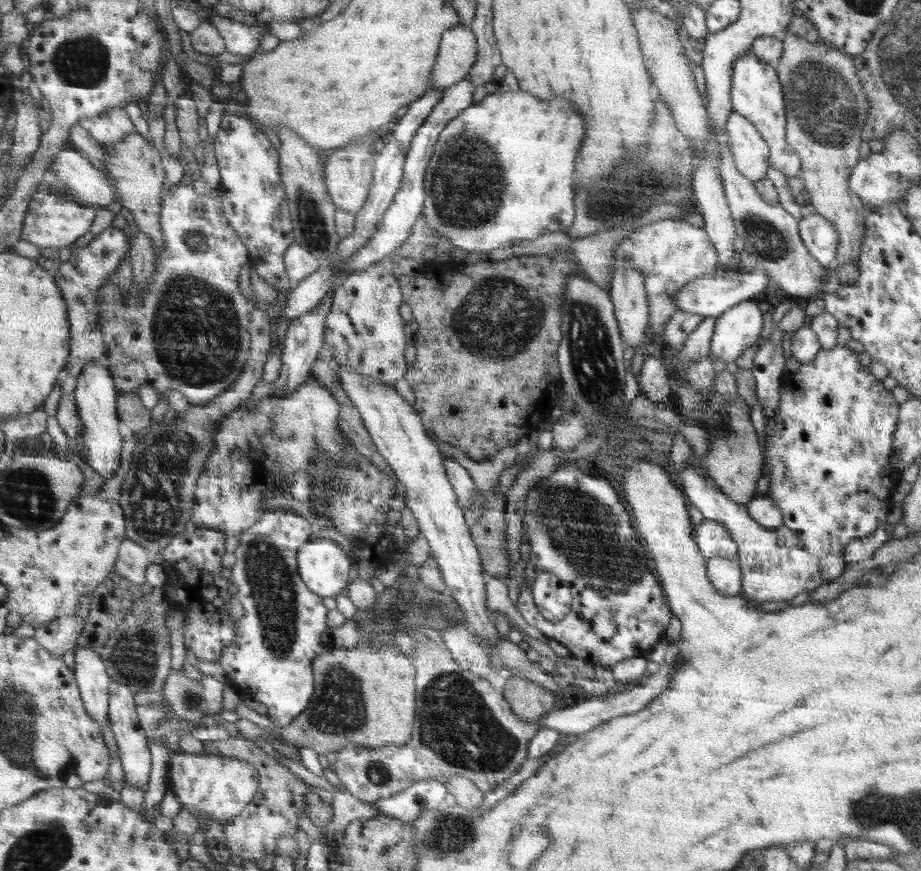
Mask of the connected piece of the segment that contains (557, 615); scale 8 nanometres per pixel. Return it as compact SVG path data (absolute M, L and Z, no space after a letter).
M541 574L535 584L535 602L547 620L561 622L571 612L573 596L555 574Z

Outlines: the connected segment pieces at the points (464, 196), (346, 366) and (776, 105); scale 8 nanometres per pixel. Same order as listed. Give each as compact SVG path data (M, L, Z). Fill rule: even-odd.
M507 92L507 94L491 94L487 100L473 104L471 108L463 110L455 120L449 122L447 130L443 130L439 142L435 144L435 154L427 166L427 174L425 174L425 192L427 192L427 200L425 200L425 210L423 216L427 220L427 226L433 228L433 236L437 236L439 242L447 242L453 248L459 248L463 252L477 252L477 254L489 254L491 250L497 248L509 248L513 242L517 240L535 240L539 236L545 234L553 234L553 232L565 232L575 224L575 216L577 216L577 204L573 202L575 190L573 190L573 156L579 150L579 140L581 140L581 118L577 116L577 112L573 112L573 108L565 102L565 100L555 100L555 102L543 102L541 98L535 98L533 94L527 92Z
M375 264L373 268L361 270L359 274L347 278L333 298L331 314L325 320L325 344L331 346L331 360L341 370L361 374L373 382L379 382L379 386L395 390L397 382L405 380L413 366L405 358L407 322L399 312L405 302L399 280L391 276L391 270Z
M749 50L745 54L741 54L739 58L735 58L735 62L731 66L731 112L741 114L755 126L759 136L769 146L769 152L771 152L769 166L789 178L789 176L797 176L797 172L801 172L801 170L799 170L799 158L797 158L799 152L795 152L785 142L787 118L785 118L785 104L783 104L779 86L783 86L783 84L779 82L779 76L775 76L773 68L769 68L763 60L751 56Z

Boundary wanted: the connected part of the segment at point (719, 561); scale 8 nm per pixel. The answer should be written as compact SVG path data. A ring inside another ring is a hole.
M709 558L707 560L707 576L711 584L723 594L723 596L739 596L741 594L741 566L737 558Z

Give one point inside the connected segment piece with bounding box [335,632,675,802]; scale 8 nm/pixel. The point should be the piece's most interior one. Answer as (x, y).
(482, 739)

